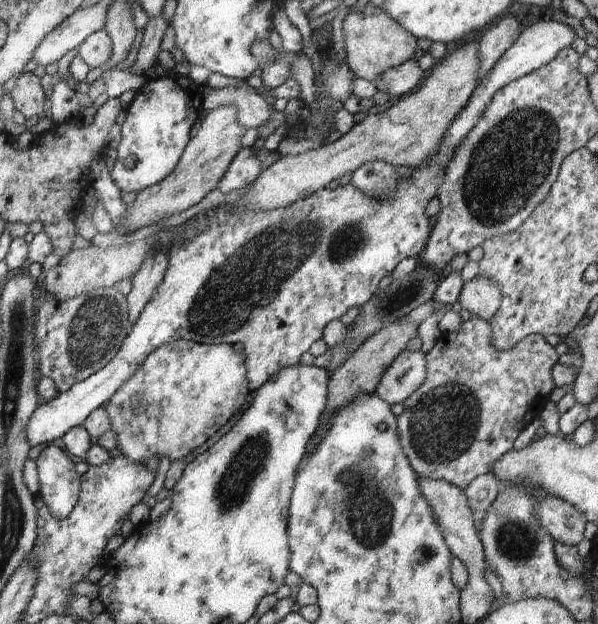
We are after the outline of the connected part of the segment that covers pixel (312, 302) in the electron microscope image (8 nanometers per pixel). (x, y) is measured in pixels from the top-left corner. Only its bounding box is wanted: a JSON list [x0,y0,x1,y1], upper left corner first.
[26,20,576,447]

